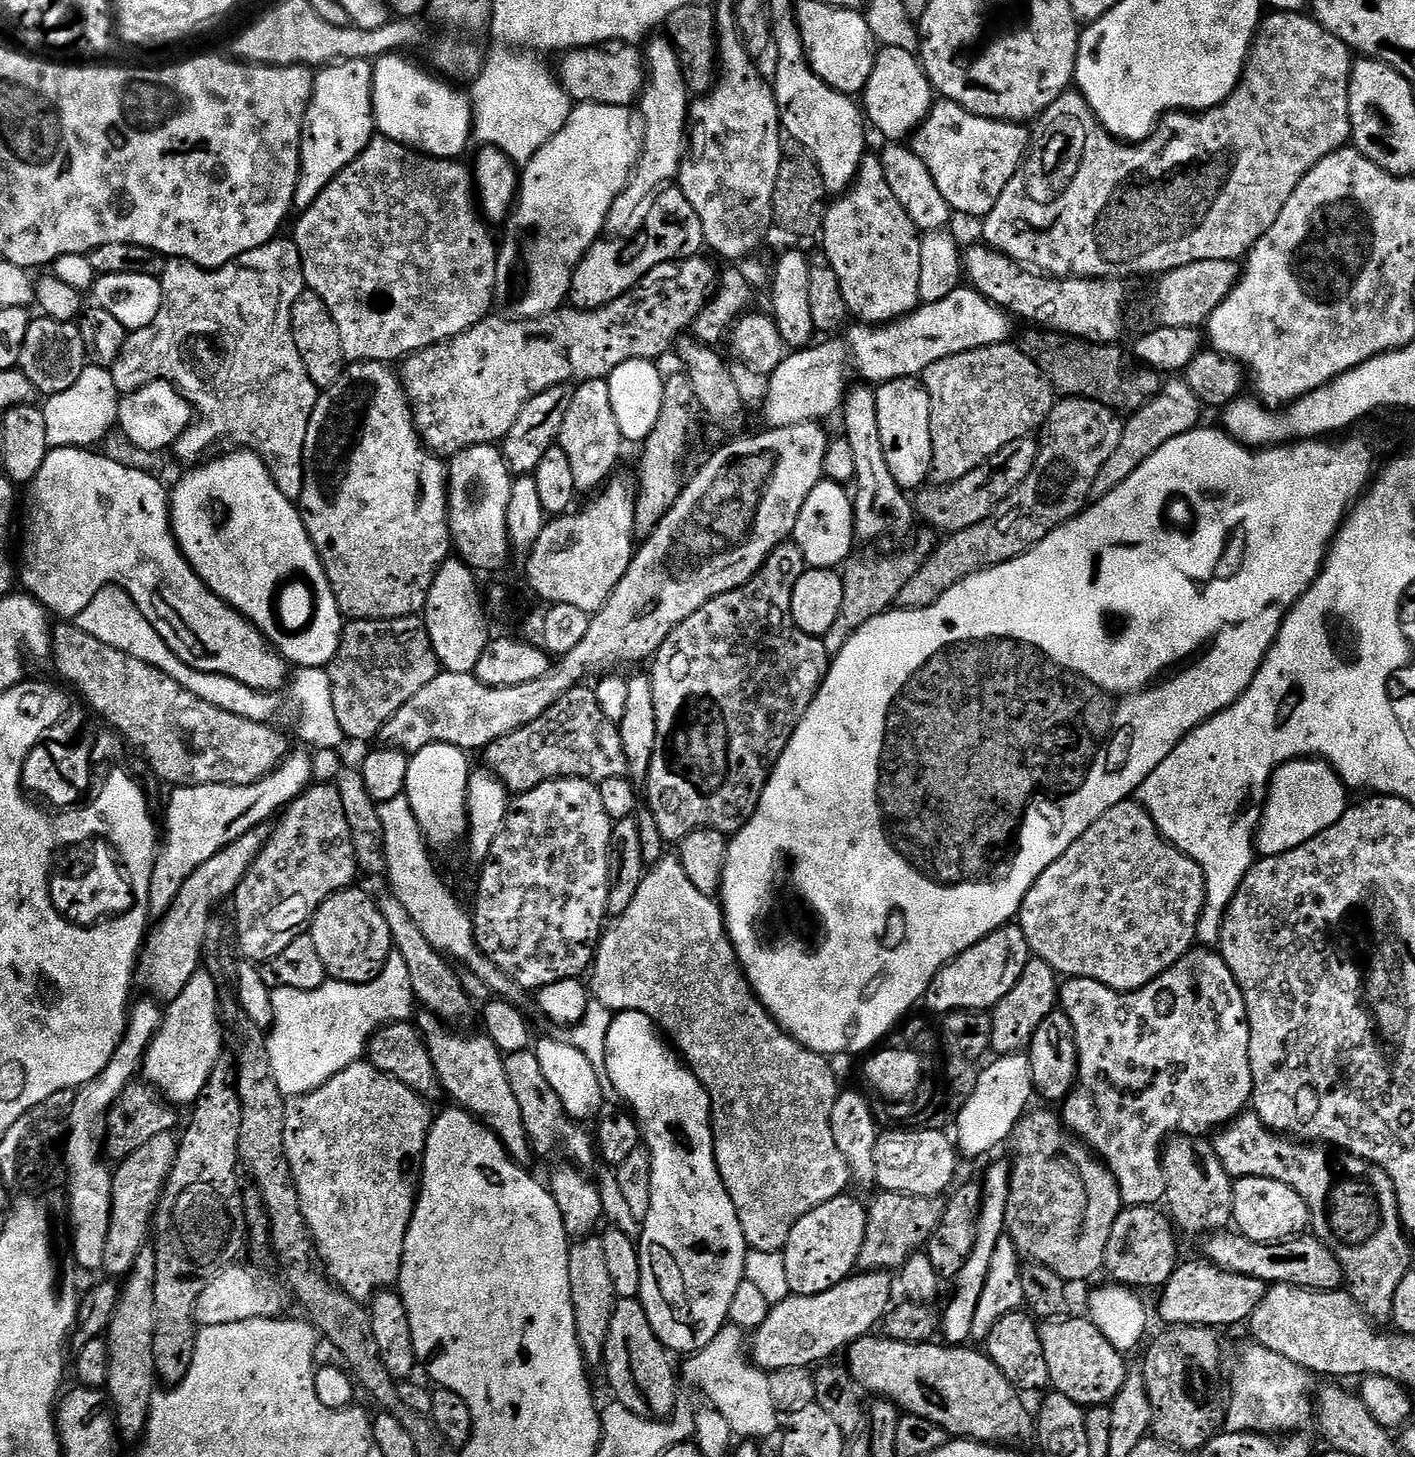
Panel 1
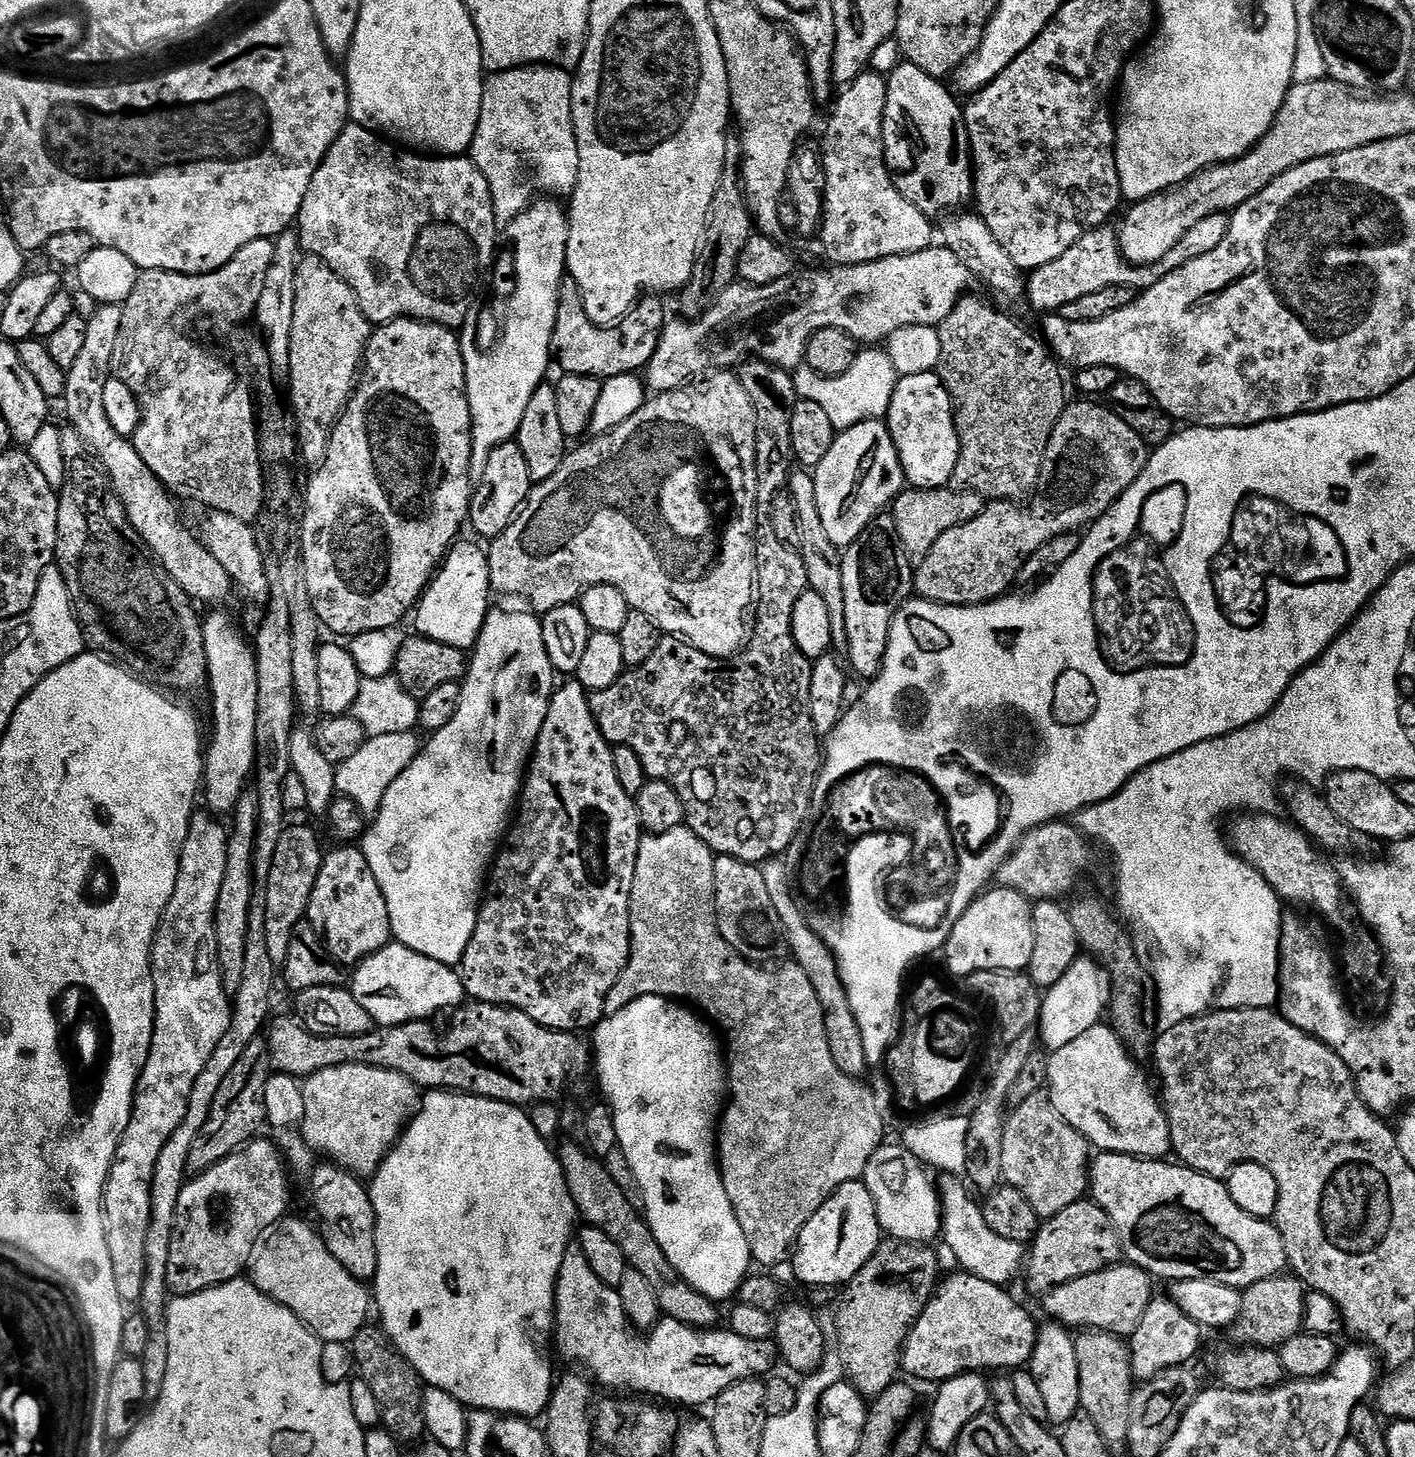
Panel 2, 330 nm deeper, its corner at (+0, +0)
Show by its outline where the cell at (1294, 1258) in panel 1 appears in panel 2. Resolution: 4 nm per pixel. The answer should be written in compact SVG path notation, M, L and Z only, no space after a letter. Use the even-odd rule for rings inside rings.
M1100 1152L1091 1157L1088 1170L1091 1199L1102 1206L1102 1210L1106 1210L1127 1263L1137 1264L1149 1276L1161 1276L1167 1282L1210 1278L1241 1290L1254 1286L1254 1282L1279 1276L1288 1268L1286 1246L1275 1223L1246 1214L1246 1210L1242 1210L1242 1206L1230 1198L1228 1185L1223 1179L1195 1172L1179 1162L1168 1162L1164 1158L1146 1160L1142 1156L1127 1156L1117 1152Z

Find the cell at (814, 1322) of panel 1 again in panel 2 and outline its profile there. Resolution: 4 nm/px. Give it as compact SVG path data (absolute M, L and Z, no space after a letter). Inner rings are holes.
M579 1243L569 1244L556 1279L554 1348L557 1353L560 1351L572 1366L579 1366L585 1373L590 1374L597 1385L630 1388L634 1392L645 1392L648 1395L645 1397L659 1398L664 1402L677 1400L680 1404L711 1405L720 1397L722 1390L734 1386L734 1382L767 1377L773 1371L771 1368L778 1364L776 1345L772 1340L742 1338L742 1334L734 1334L720 1326L705 1330L664 1318L647 1333L648 1341L645 1344L640 1336L643 1335L637 1334L628 1321L619 1291L606 1286L606 1282L602 1282L602 1278L598 1278L598 1274L590 1270L590 1262L586 1262L586 1254L582 1254Z

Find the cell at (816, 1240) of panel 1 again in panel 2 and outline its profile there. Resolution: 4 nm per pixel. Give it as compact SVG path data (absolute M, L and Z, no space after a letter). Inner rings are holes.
M860 1180L846 1182L800 1232L790 1260L795 1279L800 1279L804 1284L817 1284L820 1288L828 1288L831 1284L847 1285L858 1270L866 1266L881 1242L882 1229L876 1213L876 1197Z

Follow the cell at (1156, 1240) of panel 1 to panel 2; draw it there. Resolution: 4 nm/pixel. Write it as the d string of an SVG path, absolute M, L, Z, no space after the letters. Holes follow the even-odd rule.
M1091 1198L1079 1200L1066 1206L1062 1214L1054 1214L1039 1225L1026 1256L1026 1276L1028 1272L1032 1279L1028 1288L1032 1292L1043 1294L1074 1278L1082 1278L1086 1274L1109 1268L1121 1256L1120 1239L1106 1210L1102 1210L1102 1206L1098 1206Z

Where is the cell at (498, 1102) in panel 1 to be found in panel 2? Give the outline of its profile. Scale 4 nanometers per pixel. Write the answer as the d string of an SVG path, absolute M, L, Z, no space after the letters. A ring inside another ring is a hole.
M390 942L382 950L378 950L372 956L355 965L350 976L350 991L354 998L358 998L358 1006L370 1014L370 1018L377 1025L389 1028L405 1024L411 1020L428 1020L432 1018L439 1008L455 1010L465 1003L466 993L461 973L451 964L443 964L434 958L426 958L426 954L418 954L399 942Z

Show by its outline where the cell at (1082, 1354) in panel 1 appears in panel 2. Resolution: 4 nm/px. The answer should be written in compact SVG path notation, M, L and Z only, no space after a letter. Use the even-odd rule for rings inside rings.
M963 1270L957 1273L957 1276L952 1276L949 1280L939 1281L936 1291L932 1293L932 1299L924 1307L904 1340L902 1368L905 1373L908 1371L913 1376L913 1381L943 1382L963 1372L980 1372L985 1370L984 1368L1020 1370L1032 1359L1038 1324L1032 1321L1031 1314L1007 1292L1007 1287L986 1282Z

